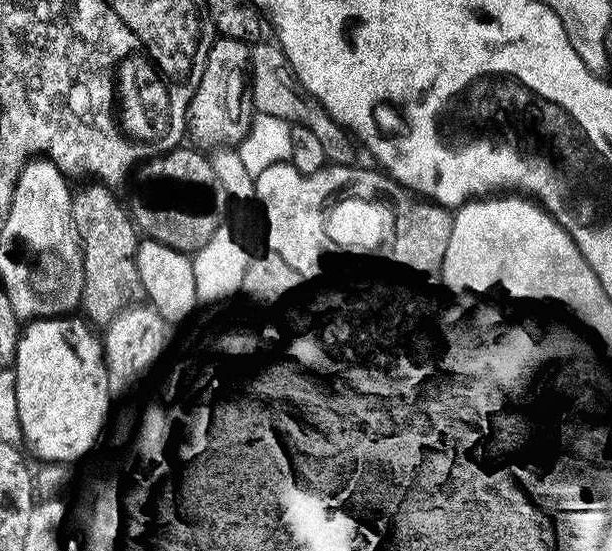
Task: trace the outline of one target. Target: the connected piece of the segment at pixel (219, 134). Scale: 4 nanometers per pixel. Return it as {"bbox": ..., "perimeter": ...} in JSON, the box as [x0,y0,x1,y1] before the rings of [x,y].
{"bbox":[188,36,250,146],"perimeter":[[[219,36],[213,43],[208,46],[205,50],[204,56],[206,58],[206,66],[204,67],[204,75],[202,77],[197,78],[194,93],[189,97],[188,100],[188,129],[190,125],[190,133],[195,137],[198,141],[203,141],[204,144],[213,146],[215,144],[214,137],[218,140],[218,143],[238,143],[241,142],[242,138],[246,135],[246,130],[248,128],[247,118],[242,118],[242,101],[244,105],[244,98],[248,93],[248,66],[250,63],[250,50],[248,48],[247,42],[245,40],[236,38],[236,37],[223,37]]]}

